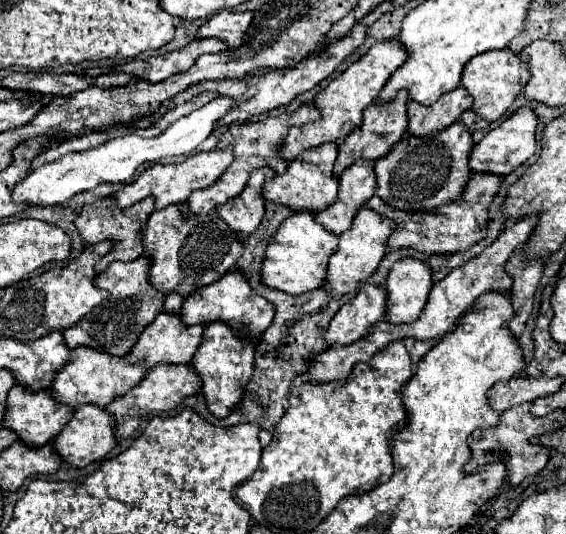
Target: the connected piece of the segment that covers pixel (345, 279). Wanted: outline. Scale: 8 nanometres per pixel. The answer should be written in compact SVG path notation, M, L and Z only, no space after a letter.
M365 206L359 210L359 214L353 220L353 226L339 236L337 252L329 258L329 268L327 268L323 288L327 290L327 294L331 294L331 298L337 300L337 298L341 298L349 292L355 292L357 282L367 280L377 270L379 262L385 256L387 238L393 234L395 228L397 228L397 224L393 220L383 218L383 216L379 216L377 212L373 212Z

